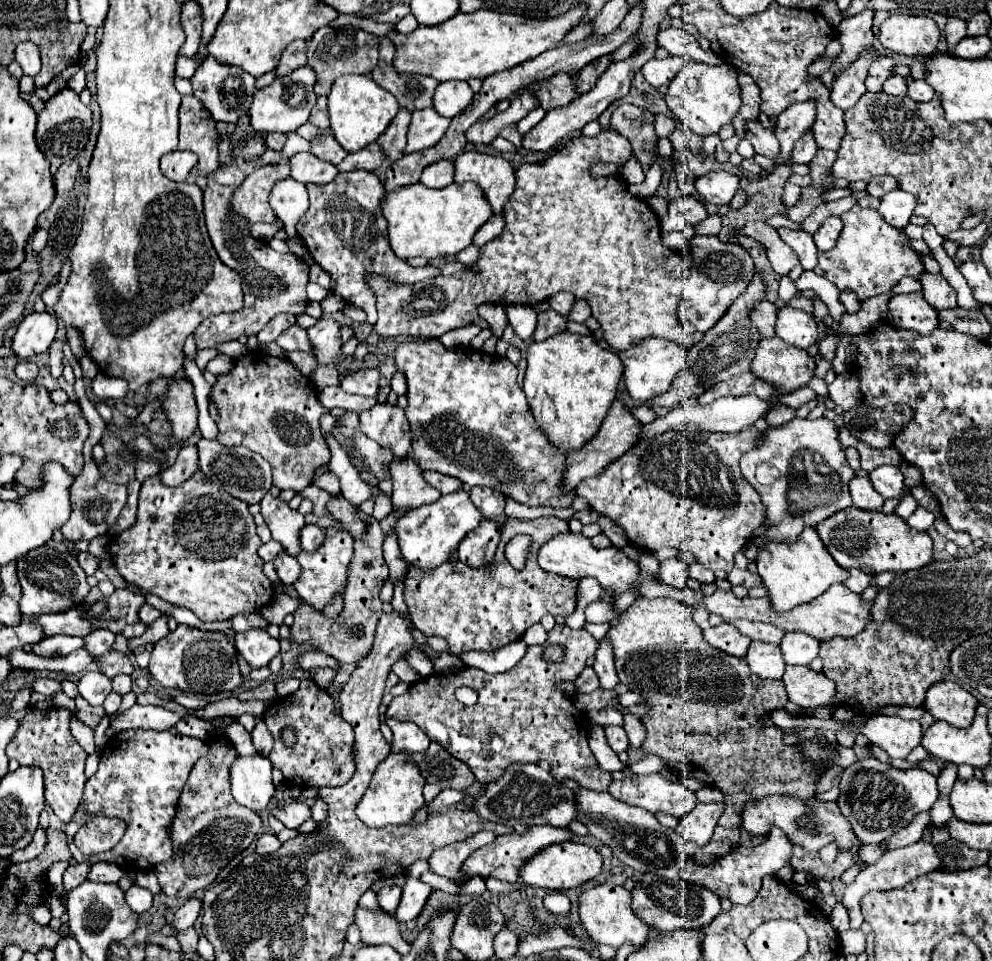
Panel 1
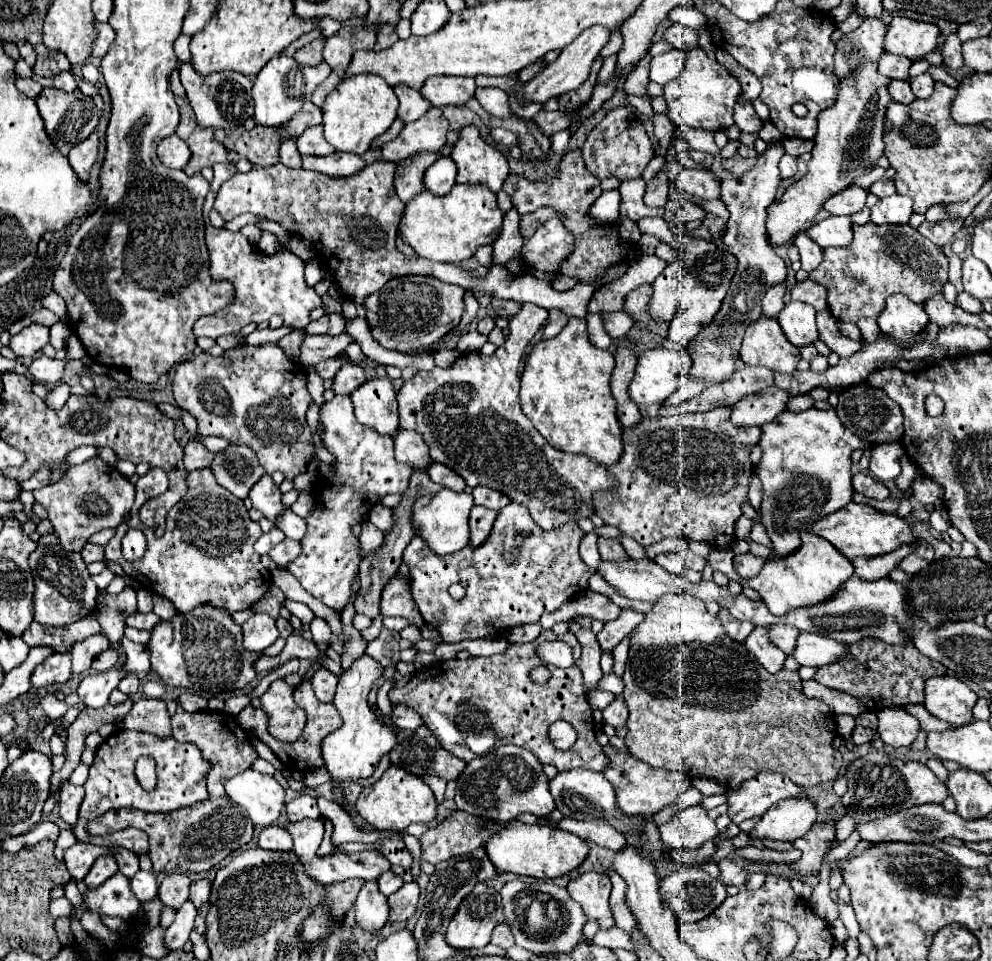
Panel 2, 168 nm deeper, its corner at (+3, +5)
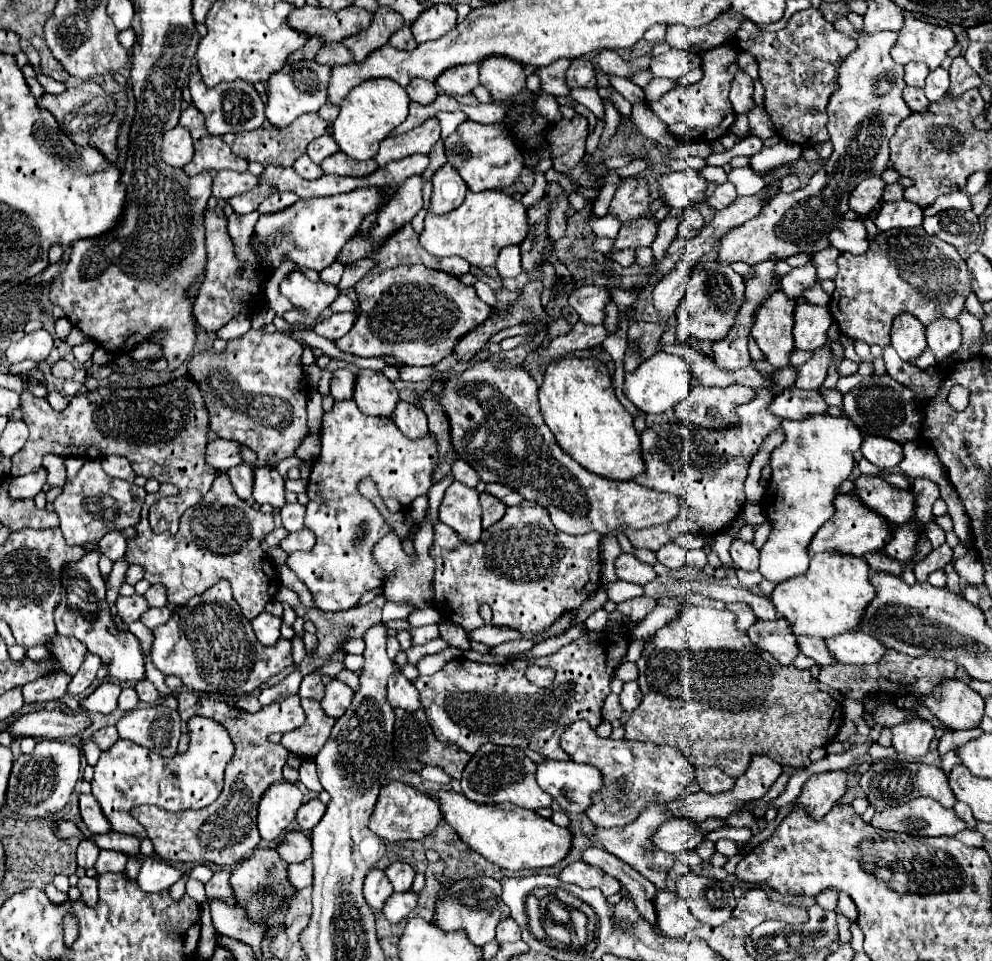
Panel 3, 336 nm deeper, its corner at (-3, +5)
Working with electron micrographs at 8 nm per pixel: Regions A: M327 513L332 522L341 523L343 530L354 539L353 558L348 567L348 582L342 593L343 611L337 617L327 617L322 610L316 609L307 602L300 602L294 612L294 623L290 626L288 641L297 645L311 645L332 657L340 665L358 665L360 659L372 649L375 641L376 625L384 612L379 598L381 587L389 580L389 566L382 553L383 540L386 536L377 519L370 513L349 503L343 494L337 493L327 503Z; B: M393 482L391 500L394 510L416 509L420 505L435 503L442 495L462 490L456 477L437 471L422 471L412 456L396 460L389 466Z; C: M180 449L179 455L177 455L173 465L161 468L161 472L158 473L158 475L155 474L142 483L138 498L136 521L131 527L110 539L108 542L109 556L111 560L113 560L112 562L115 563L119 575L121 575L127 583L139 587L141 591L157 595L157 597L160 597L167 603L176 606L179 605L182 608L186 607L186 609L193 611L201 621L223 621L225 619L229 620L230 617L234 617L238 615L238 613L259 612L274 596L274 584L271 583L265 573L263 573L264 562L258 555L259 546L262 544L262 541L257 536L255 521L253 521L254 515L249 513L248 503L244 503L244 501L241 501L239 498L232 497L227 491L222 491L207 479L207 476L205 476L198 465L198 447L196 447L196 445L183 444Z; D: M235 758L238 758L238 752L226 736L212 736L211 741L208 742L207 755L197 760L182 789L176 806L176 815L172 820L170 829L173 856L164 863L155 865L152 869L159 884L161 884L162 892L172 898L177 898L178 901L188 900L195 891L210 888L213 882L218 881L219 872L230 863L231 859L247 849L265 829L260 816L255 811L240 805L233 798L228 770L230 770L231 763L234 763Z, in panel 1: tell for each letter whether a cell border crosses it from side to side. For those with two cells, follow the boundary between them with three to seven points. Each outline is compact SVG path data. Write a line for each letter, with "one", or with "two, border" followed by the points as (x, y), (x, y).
A: one
B: two, border (422, 471), (421, 474), (424, 479), (441, 495)
C: two, border (198, 467), (189, 478), (175, 486), (167, 486), (158, 478), (158, 475)
D: one

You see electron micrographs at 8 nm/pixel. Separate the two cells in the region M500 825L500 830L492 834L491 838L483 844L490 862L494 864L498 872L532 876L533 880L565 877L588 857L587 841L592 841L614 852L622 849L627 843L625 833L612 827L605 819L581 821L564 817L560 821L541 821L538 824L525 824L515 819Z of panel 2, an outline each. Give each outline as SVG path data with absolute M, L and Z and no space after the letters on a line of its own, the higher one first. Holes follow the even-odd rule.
M564 817L563 820L550 822L550 825L565 830L565 832L576 834L582 840L592 841L598 846L614 850L614 852L622 849L627 843L625 833L612 827L605 819L581 821Z
M515 819L500 825L500 830L483 844L486 855L498 872L532 876L533 880L551 880L565 877L588 857L587 841L576 834L551 826L550 822L525 824Z

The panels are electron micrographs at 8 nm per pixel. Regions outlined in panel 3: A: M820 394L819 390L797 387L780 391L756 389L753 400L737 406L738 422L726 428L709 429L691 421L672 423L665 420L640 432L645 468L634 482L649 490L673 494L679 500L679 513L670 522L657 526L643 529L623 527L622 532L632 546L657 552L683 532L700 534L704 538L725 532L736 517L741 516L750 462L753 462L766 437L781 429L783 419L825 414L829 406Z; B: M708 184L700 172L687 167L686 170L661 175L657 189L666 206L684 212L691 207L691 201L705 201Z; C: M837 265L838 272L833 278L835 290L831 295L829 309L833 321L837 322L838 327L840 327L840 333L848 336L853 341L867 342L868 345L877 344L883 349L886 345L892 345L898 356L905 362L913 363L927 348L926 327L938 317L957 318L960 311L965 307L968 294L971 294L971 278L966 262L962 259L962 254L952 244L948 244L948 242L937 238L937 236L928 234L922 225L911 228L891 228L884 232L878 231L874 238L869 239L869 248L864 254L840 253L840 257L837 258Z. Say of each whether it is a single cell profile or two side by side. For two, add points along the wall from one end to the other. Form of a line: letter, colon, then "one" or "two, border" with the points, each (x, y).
A: two, border (778, 392), (770, 399), (766, 408), (776, 416), (783, 418)
B: one
C: two, border (926, 326), (913, 314), (908, 311), (901, 311), (892, 321), (890, 328), (891, 344)

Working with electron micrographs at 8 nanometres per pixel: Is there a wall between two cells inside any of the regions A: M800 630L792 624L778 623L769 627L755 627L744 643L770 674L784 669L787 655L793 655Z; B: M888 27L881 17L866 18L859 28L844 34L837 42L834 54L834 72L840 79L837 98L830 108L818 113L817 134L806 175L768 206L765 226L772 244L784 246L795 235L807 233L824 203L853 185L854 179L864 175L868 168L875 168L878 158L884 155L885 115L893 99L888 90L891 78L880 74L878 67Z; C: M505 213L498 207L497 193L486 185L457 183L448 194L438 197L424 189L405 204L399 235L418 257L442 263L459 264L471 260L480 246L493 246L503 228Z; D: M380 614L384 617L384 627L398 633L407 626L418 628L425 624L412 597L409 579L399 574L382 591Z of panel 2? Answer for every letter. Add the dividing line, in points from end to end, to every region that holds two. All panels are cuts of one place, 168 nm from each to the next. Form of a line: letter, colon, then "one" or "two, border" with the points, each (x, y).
A: two, border (768, 628), (768, 636), (787, 654)
B: two, border (878, 60), (864, 56), (849, 73), (840, 79)
C: one
D: two, border (384, 617), (402, 616), (411, 624)

